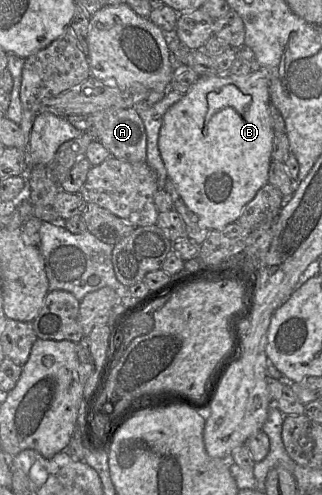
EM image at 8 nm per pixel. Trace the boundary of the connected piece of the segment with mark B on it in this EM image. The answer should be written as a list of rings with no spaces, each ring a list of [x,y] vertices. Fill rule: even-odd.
[[[260,68],[253,70],[247,75],[237,76],[230,74],[219,74],[215,76],[200,76],[188,93],[184,94],[181,100],[172,105],[166,112],[159,135],[159,151],[170,178],[177,192],[186,206],[197,215],[197,223],[202,228],[208,230],[219,230],[226,225],[235,222],[243,210],[257,194],[258,190],[268,183],[268,173],[271,164],[271,154],[273,150],[274,130],[269,116],[270,93],[269,74]]]

